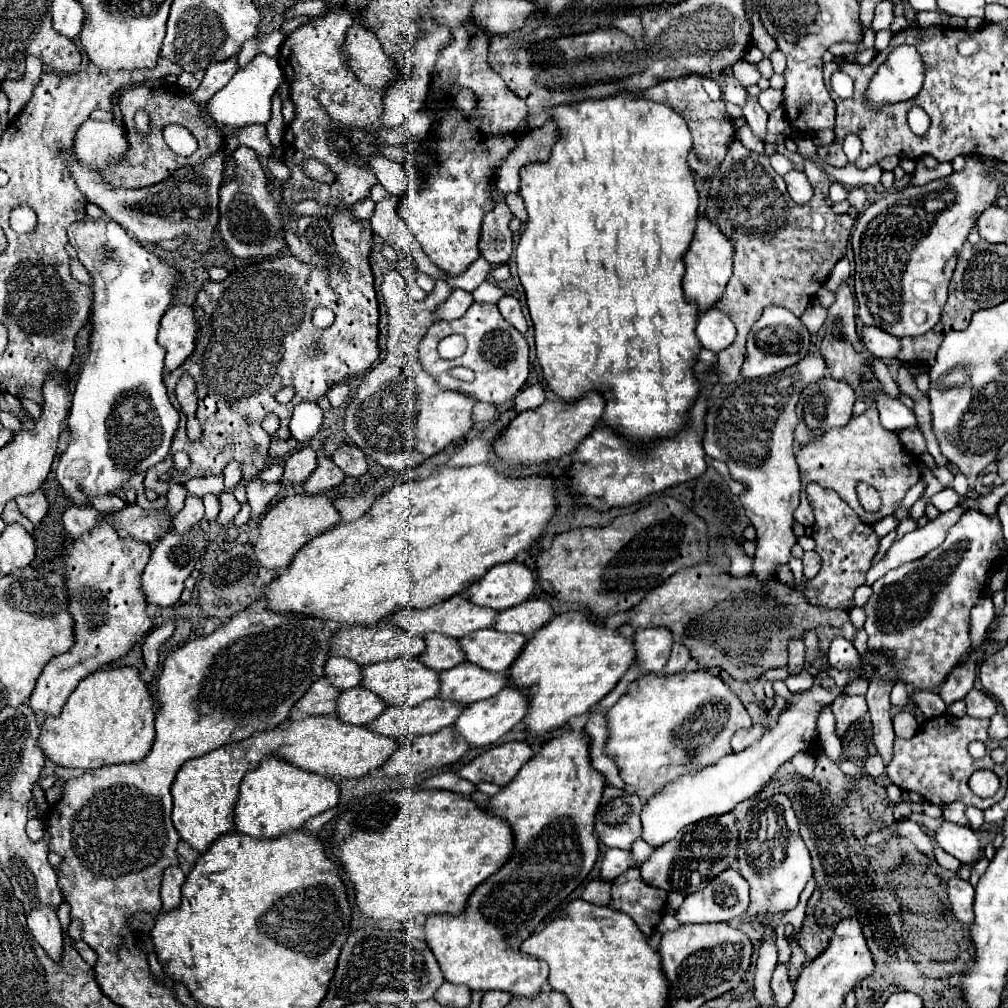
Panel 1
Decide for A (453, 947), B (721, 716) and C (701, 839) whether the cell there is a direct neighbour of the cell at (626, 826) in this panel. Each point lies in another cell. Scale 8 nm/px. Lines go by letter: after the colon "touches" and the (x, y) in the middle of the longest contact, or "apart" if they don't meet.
A: touches (595, 814)
B: touches (638, 795)
C: apart

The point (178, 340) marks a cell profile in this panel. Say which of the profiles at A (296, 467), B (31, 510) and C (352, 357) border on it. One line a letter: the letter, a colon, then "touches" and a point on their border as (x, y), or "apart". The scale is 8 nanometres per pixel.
A: apart
B: apart
C: touches (194, 342)

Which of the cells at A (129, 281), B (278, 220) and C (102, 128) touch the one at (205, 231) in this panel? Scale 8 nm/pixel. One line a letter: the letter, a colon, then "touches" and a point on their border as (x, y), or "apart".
A: touches (126, 231)
B: touches (218, 204)
C: touches (83, 161)

